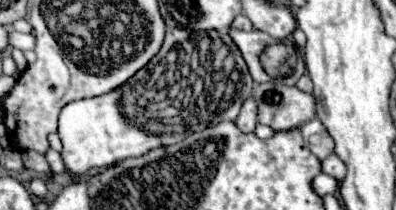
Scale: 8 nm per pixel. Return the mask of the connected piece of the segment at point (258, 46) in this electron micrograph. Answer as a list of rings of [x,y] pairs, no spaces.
[[[230,29],[230,37],[236,41],[238,49],[242,51],[242,57],[250,69],[250,75],[254,77],[254,81],[270,81],[272,77],[262,69],[260,63],[260,53],[264,51],[266,45],[270,45],[266,33],[262,31],[238,31],[238,29]]]

